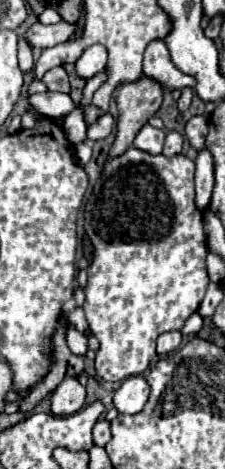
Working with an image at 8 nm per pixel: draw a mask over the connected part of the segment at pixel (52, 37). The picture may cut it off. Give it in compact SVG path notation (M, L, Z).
M60 20L58 24L52 26L44 26L40 22L36 22L26 34L24 38L28 40L28 44L38 46L38 48L50 48L62 42L68 42L70 36L78 30L78 24L70 24L66 20Z

